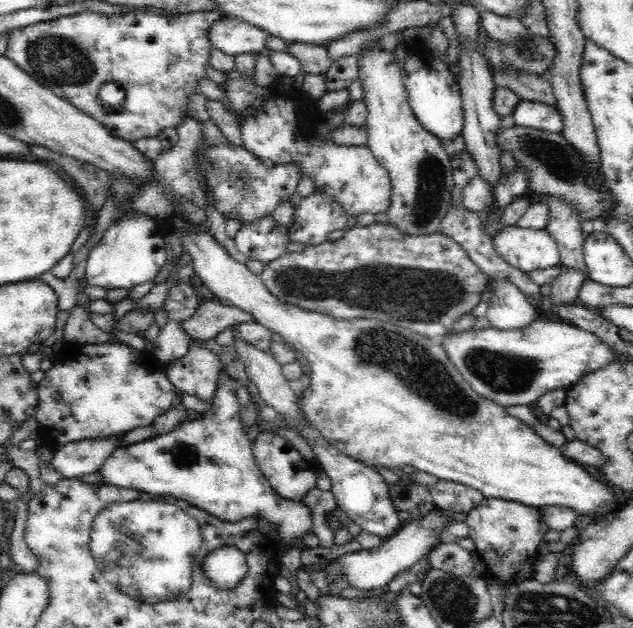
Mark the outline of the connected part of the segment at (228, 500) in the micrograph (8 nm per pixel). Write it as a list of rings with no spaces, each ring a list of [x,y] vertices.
[[[222,368],[217,374],[217,389],[209,408],[201,413],[201,418],[189,420],[189,425],[151,439],[145,439],[131,444],[125,444],[111,453],[99,467],[97,483],[109,487],[128,488],[147,492],[147,494],[165,495],[184,500],[225,522],[237,522],[241,518],[267,518],[281,532],[283,542],[297,542],[301,534],[311,530],[312,513],[309,507],[301,502],[281,499],[271,485],[265,480],[260,468],[253,458],[252,442],[247,437],[241,424],[241,404],[236,396],[238,384]]]

